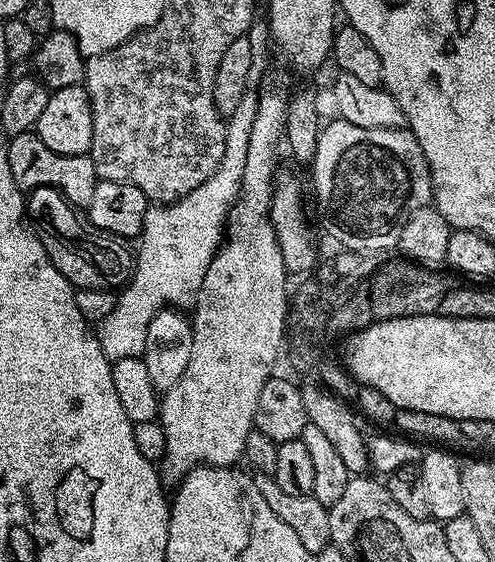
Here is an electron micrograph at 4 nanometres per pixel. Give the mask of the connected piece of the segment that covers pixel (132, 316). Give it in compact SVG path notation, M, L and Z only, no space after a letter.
M248 89L245 97L241 97L241 105L237 105L235 112L226 120L225 157L221 157L221 165L213 173L213 177L209 177L209 181L197 185L193 193L181 197L175 203L148 206L143 232L137 236L139 255L137 251L133 259L133 274L126 286L118 292L113 313L109 313L109 317L105 317L105 321L97 327L99 344L107 359L114 361L125 357L140 358L145 349L145 333L149 329L149 321L153 321L156 313L168 305L175 309L187 309L194 304L201 289L201 281L205 281L205 273L224 242L227 214L239 197L239 187L243 184L243 174L246 171L253 117L258 107L259 95Z

